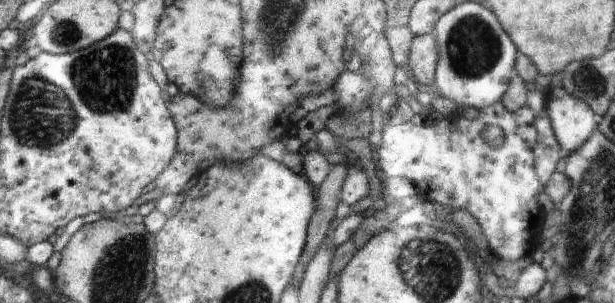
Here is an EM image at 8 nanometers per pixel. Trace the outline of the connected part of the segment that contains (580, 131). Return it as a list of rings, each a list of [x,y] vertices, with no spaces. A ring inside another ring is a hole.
[[[566,94],[562,98],[546,99],[546,110],[551,125],[564,154],[570,154],[582,147],[599,128],[594,120],[591,105]]]

